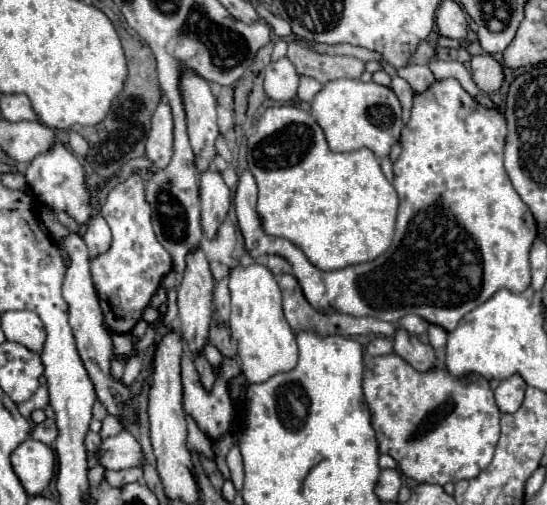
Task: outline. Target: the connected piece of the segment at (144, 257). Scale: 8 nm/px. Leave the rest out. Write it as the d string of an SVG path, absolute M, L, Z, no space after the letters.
M132 175L110 189L100 213L112 229L112 243L106 253L100 253L90 261L92 279L100 297L104 327L110 333L130 333L142 319L142 313L162 279L172 271L172 257L154 235L152 211L146 201L146 181L140 175Z

